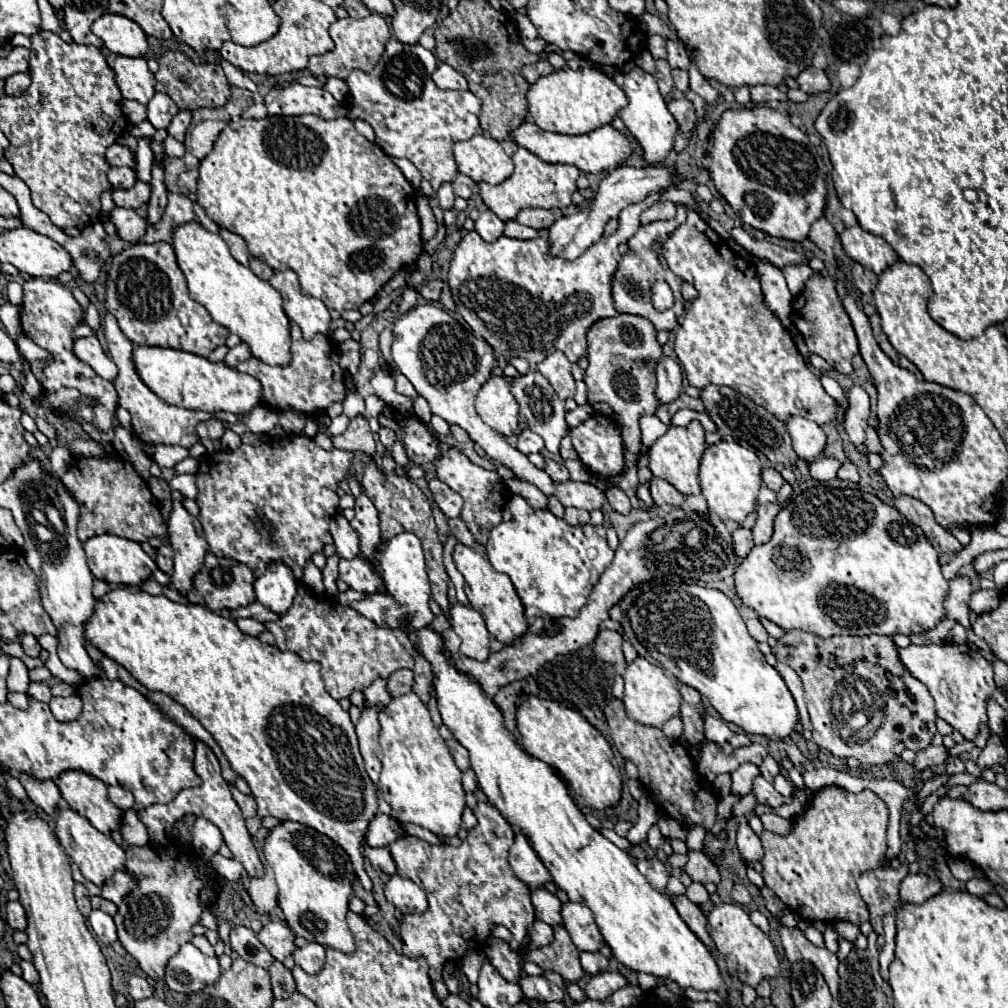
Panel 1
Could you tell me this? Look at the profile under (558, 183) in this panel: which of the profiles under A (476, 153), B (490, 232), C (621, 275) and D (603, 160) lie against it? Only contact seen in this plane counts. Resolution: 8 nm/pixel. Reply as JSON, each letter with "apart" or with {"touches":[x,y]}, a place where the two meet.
{"A":{"touches":[504,180]},"B":{"touches":[496,215]},"C":"apart","D":{"touches":[549,162]}}

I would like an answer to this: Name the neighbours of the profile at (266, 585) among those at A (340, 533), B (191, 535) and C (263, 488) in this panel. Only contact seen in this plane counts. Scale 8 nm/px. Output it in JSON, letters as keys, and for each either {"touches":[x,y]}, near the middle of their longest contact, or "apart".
{"A":"apart","B":"apart","C":{"touches":[285,564]}}

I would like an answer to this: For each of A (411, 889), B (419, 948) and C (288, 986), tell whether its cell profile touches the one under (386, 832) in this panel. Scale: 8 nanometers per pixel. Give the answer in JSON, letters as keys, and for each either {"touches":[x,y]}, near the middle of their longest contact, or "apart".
{"A":"apart","B":{"touches":[396,840]},"C":"apart"}

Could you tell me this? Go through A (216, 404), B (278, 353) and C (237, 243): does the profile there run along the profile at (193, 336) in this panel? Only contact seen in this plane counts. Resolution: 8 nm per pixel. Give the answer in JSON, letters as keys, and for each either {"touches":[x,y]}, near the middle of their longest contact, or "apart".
{"A":{"touches":[173,348]},"B":{"touches":[193,298]},"C":"apart"}

